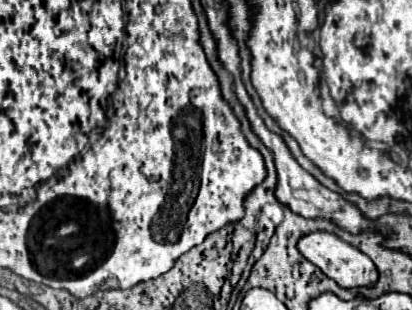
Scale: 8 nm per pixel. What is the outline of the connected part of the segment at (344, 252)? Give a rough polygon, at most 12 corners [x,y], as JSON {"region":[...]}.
{"region":[[311,231],[297,249],[341,287],[373,285],[377,269],[335,233]]}

